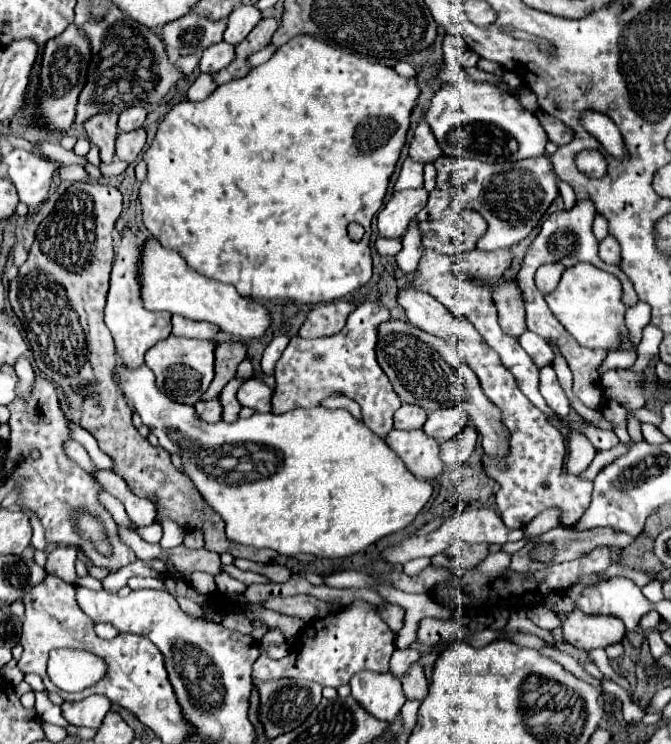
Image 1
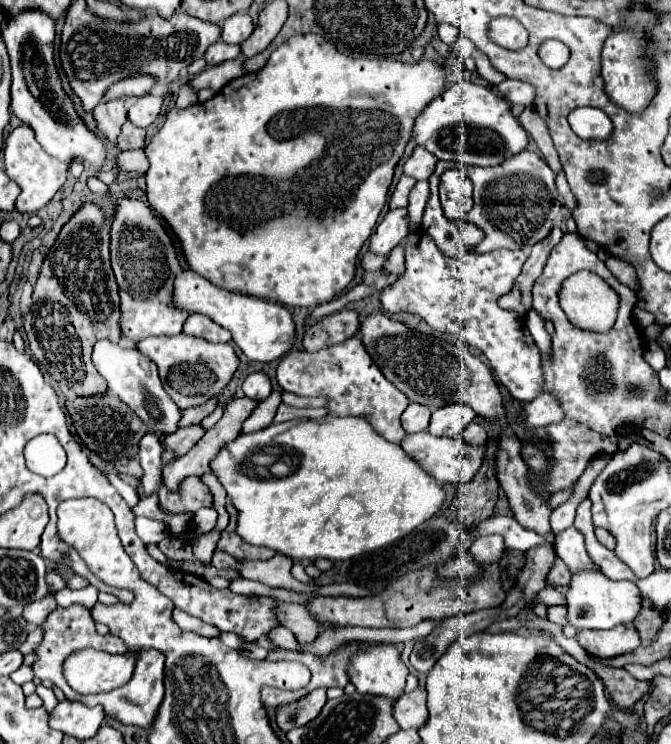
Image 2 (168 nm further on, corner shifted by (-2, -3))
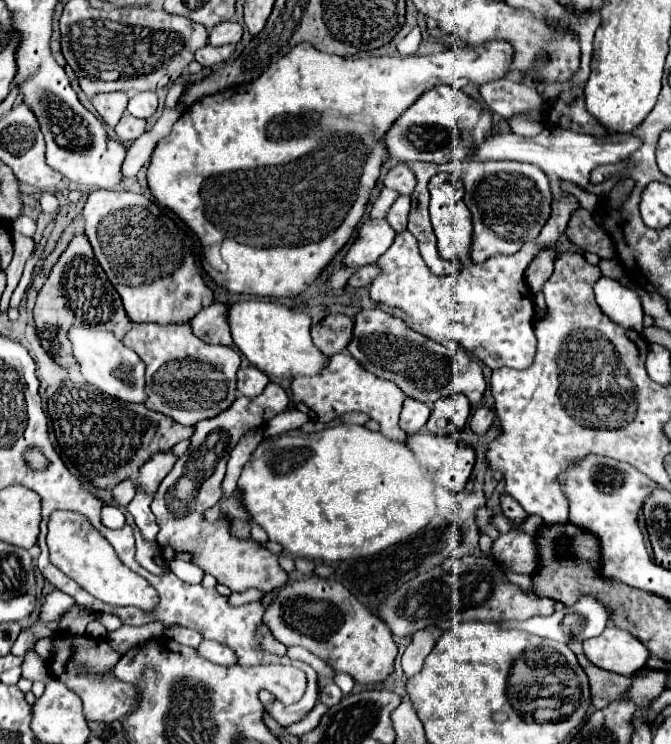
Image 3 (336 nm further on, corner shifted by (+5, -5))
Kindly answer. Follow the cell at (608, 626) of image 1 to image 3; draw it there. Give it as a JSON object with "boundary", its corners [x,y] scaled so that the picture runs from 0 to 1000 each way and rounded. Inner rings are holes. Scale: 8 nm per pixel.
{"boundary":[[[905,841],[896,855],[869,863],[869,874],[887,895],[925,909],[943,909],[958,901],[967,887],[967,874],[920,841]]]}

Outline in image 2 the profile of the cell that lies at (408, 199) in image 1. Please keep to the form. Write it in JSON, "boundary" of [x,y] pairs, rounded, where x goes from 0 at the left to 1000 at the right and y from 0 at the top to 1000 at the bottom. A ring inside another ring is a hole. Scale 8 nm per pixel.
{"boundary":[[[578,282],[572,296],[560,304],[557,317],[551,320],[551,336],[560,341],[578,341],[587,331],[593,331],[602,323],[602,317],[608,317],[608,312],[608,282]]]}

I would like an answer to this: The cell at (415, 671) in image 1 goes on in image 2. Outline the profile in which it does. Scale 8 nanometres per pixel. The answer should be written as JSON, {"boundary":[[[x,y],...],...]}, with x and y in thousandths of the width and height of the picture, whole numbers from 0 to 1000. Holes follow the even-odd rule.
{"boundary":[[[620,925],[596,941],[587,944],[587,965],[596,973],[596,978],[626,978],[638,968],[638,952],[635,952],[635,927]]]}

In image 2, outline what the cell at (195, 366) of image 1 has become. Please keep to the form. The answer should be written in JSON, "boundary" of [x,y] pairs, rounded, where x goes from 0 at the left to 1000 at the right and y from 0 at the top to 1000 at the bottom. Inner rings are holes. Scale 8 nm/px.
{"boundary":[[[262,449],[262,452],[224,452],[203,465],[212,476],[232,487],[244,524],[274,551],[310,540],[316,532],[331,530],[355,495],[355,481],[343,462],[316,462],[301,454]]]}

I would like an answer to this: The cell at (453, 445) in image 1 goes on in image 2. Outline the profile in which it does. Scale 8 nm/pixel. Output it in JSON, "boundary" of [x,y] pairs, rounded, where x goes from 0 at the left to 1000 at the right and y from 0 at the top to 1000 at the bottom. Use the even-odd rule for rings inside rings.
{"boundary":[[[703,567],[703,570],[689,581],[689,589],[692,589],[694,597],[709,597],[709,599],[724,597],[724,591],[727,591],[724,578],[721,578],[715,570],[709,570],[709,567]]]}

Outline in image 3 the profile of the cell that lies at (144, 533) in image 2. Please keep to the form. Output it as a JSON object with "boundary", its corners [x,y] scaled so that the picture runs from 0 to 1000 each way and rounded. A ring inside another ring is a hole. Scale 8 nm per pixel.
{"boundary":[[[154,680],[154,685],[151,685],[151,702],[159,710],[171,711],[186,704],[186,696],[183,696],[183,691],[177,683],[171,683],[171,680]]]}

